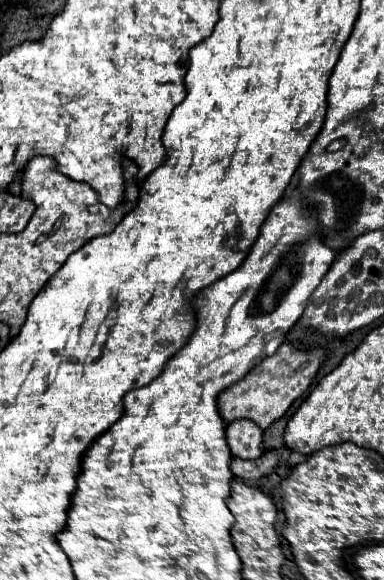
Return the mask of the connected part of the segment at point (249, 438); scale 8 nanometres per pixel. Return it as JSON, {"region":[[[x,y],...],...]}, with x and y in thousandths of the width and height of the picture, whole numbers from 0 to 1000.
{"region":[[[646,722],[604,726],[589,740],[589,753],[594,753],[594,771],[609,788],[667,791],[688,781],[682,774],[688,743]]]}

